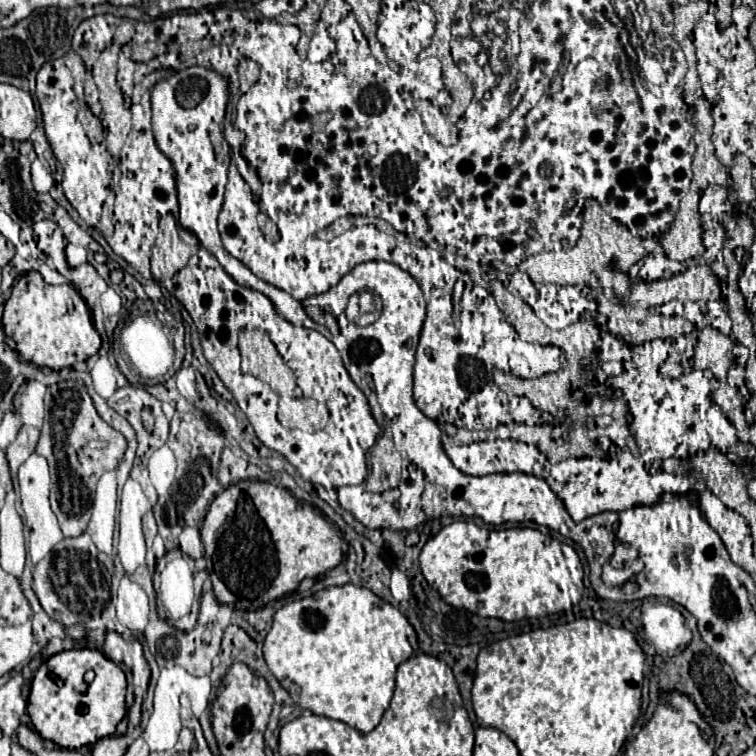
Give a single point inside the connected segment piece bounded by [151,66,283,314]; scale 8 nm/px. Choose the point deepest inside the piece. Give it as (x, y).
(184, 106)

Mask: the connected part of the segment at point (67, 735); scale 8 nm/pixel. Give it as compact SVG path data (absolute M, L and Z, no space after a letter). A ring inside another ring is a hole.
M63 650L47 658L37 670L27 700L27 714L31 716L33 728L43 738L61 748L79 750L81 746L91 746L115 732L125 716L125 686L127 682L121 666L105 658L99 650ZM87 670L95 670L95 680L91 684L85 684L83 680Z

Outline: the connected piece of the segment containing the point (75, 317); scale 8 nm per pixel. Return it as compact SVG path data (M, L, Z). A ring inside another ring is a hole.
M35 270L23 274L11 288L11 298L5 302L1 324L5 334L15 340L21 358L39 368L69 368L75 362L85 362L95 356L101 346L101 336L93 326L91 312L81 294L71 284L47 284Z

